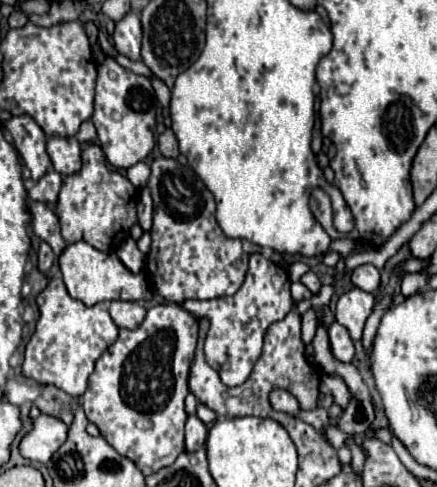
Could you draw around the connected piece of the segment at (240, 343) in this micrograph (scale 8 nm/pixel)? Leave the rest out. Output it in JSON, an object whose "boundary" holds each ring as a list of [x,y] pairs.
{"boundary":[[[253,253],[249,259],[249,269],[247,269],[245,281],[235,295],[217,297],[217,299],[209,299],[209,301],[189,299],[183,303],[183,307],[193,317],[197,317],[197,319],[207,317],[211,321],[211,327],[209,327],[209,333],[205,339],[205,357],[207,357],[207,363],[219,373],[221,381],[227,387],[237,387],[247,381],[255,361],[261,355],[263,335],[265,335],[267,327],[293,311],[295,301],[291,297],[289,285],[291,285],[291,281],[283,267],[265,259],[261,253]]]}

